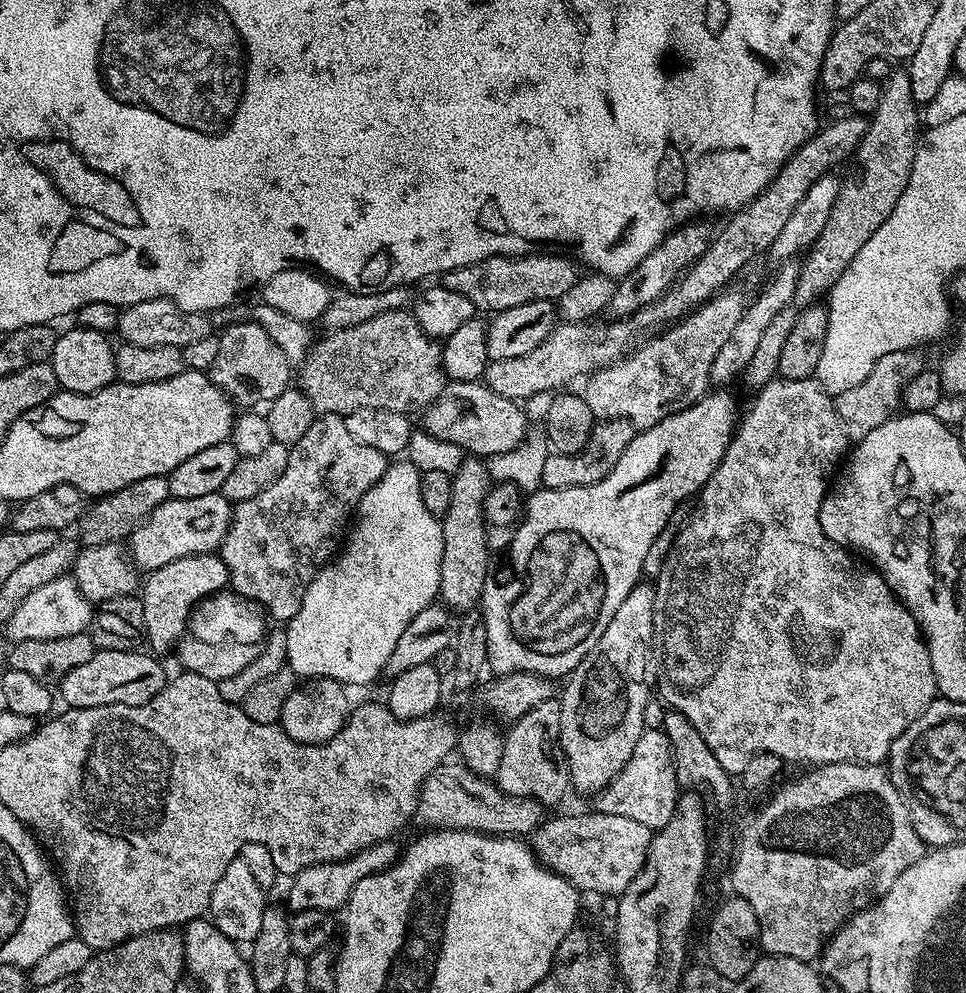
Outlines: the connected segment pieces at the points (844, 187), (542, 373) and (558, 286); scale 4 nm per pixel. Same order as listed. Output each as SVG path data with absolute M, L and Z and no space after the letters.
M894 70L883 81L881 98L868 120L868 133L862 138L859 148L851 157L852 169L843 173L838 198L834 198L834 210L830 210L830 219L818 234L816 241L799 263L798 286L794 290L791 306L774 317L774 322L762 334L762 342L756 347L754 358L750 358L750 366L746 366L742 384L751 390L759 390L778 376L778 358L782 358L782 350L786 347L786 338L796 321L797 310L809 308L821 298L827 297L830 291L842 278L846 266L854 262L854 254L870 242L874 230L890 218L894 206L898 206L898 198L902 198L902 190L906 190L906 182L910 182L910 170L914 166L916 146L922 135L922 112L918 107L914 94L910 94L910 78L907 71Z
M612 318L609 321L609 324L557 323L542 342L542 346L534 346L530 354L521 354L519 358L489 360L488 368L482 377L483 383L487 384L490 390L494 390L494 394L502 394L502 398L525 402L524 400L530 399L531 396L540 396L543 392L555 393L571 385L568 384L571 380L587 378L600 368L610 366L621 359L633 347L629 321L624 318Z
M529 254L526 256L491 256L482 258L473 264L458 266L443 273L442 286L446 290L455 290L465 298L470 298L481 313L495 314L510 310L514 306L526 306L526 302L562 298L578 278L577 261L567 260L564 254Z

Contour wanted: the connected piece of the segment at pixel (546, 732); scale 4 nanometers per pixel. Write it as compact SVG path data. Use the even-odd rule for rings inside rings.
M556 700L542 702L527 714L522 714L507 729L502 746L502 762L498 766L494 783L507 796L521 796L551 806L570 792L568 760L560 745L560 705Z

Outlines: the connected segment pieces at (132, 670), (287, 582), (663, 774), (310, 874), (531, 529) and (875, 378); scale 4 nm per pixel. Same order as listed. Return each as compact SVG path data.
M105 648L97 650L90 658L90 662L82 662L82 666L74 666L74 670L59 677L59 699L61 696L68 708L93 708L94 706L118 706L119 704L122 706L142 706L146 702L150 702L150 698L154 698L154 694L158 694L168 683L170 676L169 673L164 673L164 668L156 661L159 659L155 655L149 654L147 651L144 651L145 653L136 651L126 648L122 650L106 650Z
M317 415L310 430L306 430L306 434L302 434L302 438L291 445L284 473L270 486L266 486L262 494L254 494L254 498L246 498L246 502L233 507L232 521L218 549L218 555L228 567L231 591L258 602L271 619L273 616L281 622L292 620L294 614L298 614L302 598L316 573L337 555L356 505L366 490L370 490L370 486L382 478L389 463L389 457L356 441L348 433L343 415Z
M645 730L638 738L634 754L630 754L626 766L622 766L622 770L614 777L612 783L600 789L595 797L594 808L598 812L631 818L634 822L642 822L642 826L655 830L670 822L677 799L678 785L670 742L663 730Z
M395 839L380 840L346 860L333 860L331 864L311 864L309 868L303 868L296 876L291 877L287 911L294 913L302 910L326 910L335 913L336 908L343 909L348 903L350 894L358 886L358 882L362 882L362 878L373 876L376 872L381 872L382 869L396 863L398 859L396 843Z
M712 390L702 397L696 404L684 408L680 412L672 412L662 422L654 426L637 431L636 436L622 450L622 458L618 458L618 466L602 478L602 482L594 482L590 486L574 486L573 488L545 488L531 493L526 500L526 511L515 529L516 537L512 540L512 549L508 556L512 559L512 577L509 580L496 580L490 578L484 583L484 593L479 602L482 609L486 626L486 650L488 651L487 667L493 673L505 676L511 672L537 672L539 676L549 678L567 677L582 662L584 655L602 638L602 630L610 626L610 618L614 618L618 606L622 606L622 601L626 594L635 584L641 583L646 553L650 551L650 546L654 546L654 538L662 534L662 530L673 519L672 515L676 512L676 507L683 502L687 496L695 497L703 488L704 483L716 473L716 467L722 462L724 452L730 446L732 434L738 427L738 412L736 416L736 404L732 401L732 396L728 390Z
M916 350L886 354L882 358L878 358L874 370L870 370L870 374L866 378L862 378L862 382L858 382L858 386L850 386L850 390L835 393L836 413L849 441L855 442L866 438L866 434L870 434L870 430L882 426L882 422L897 415L906 386L922 370L920 354Z

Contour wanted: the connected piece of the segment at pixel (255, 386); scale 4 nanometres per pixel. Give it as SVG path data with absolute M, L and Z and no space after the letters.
M251 322L229 324L219 333L219 338L218 354L214 357L210 375L228 399L237 405L267 406L293 383L293 365L262 326Z

